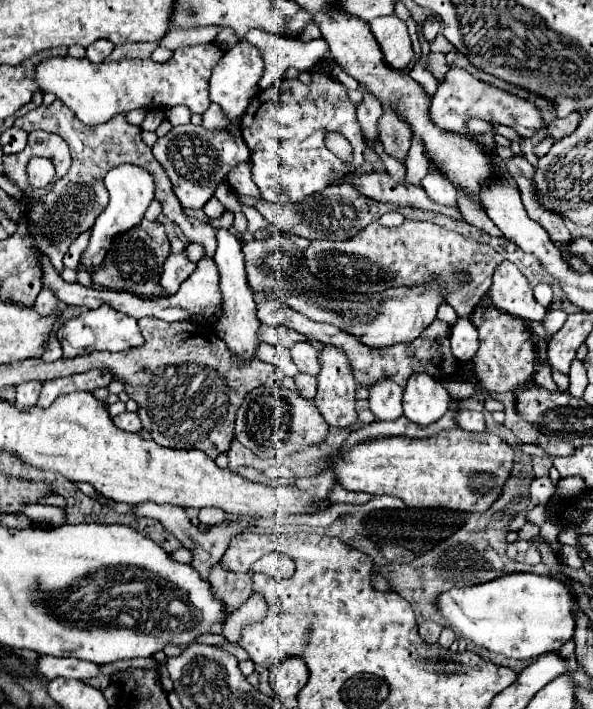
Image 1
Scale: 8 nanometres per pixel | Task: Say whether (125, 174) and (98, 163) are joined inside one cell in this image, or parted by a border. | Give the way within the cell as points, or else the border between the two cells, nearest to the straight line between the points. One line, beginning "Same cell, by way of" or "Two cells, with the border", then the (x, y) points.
Two cells, with the border (95, 221), (109, 203), (109, 193), (104, 183), (105, 176), (107, 172), (110, 172), (118, 165), (130, 164), (146, 169), (154, 180), (154, 200)

